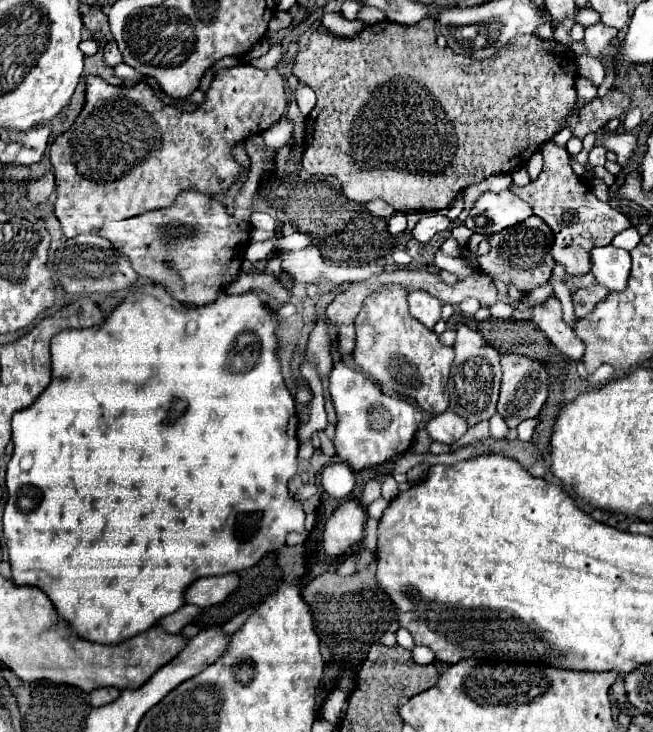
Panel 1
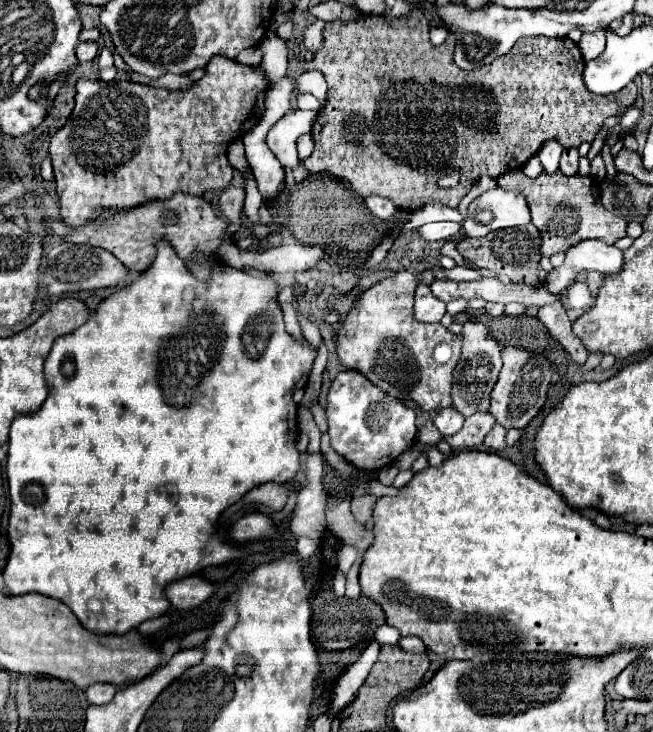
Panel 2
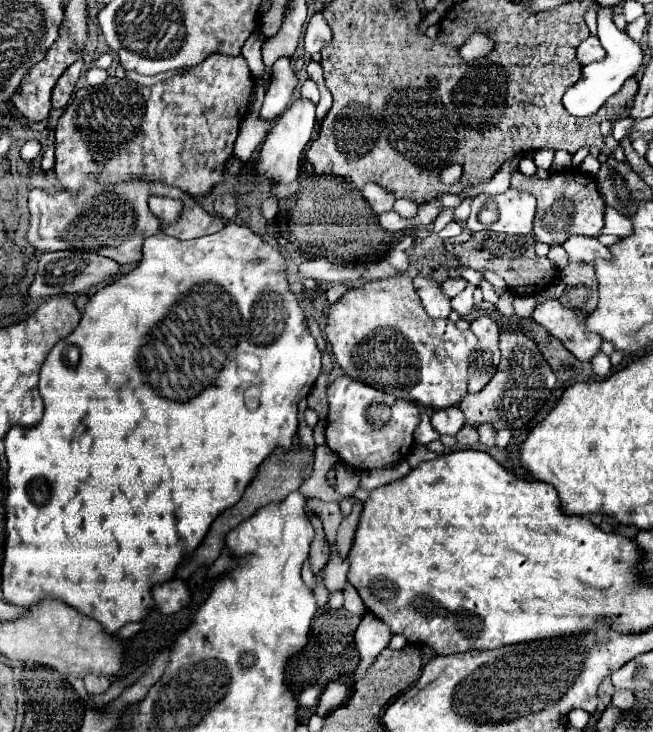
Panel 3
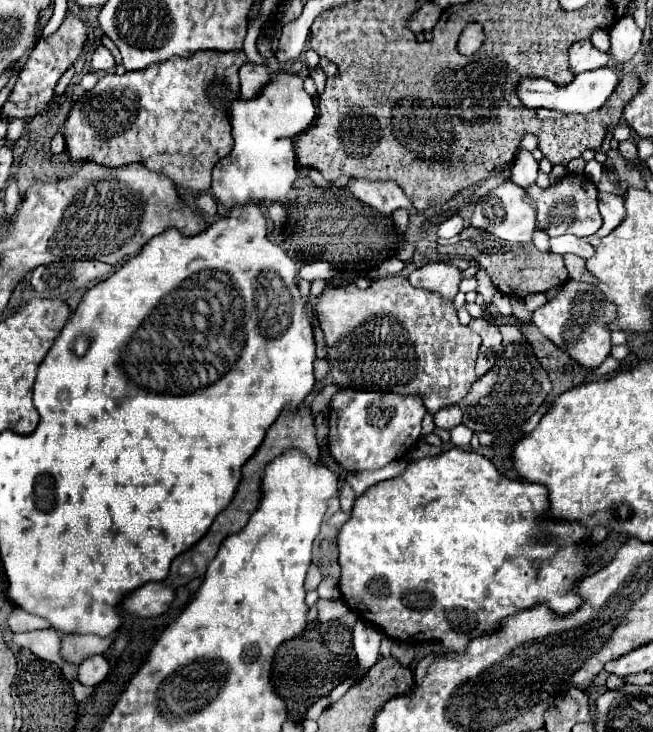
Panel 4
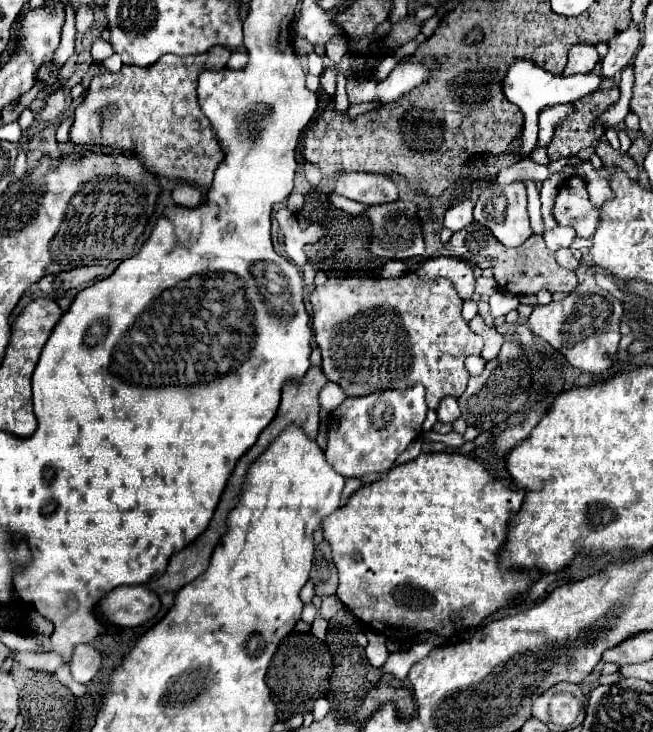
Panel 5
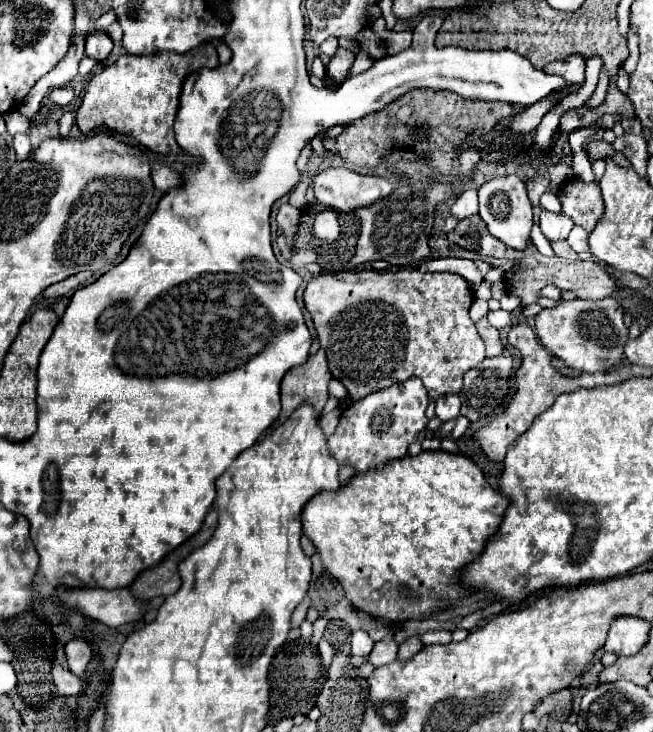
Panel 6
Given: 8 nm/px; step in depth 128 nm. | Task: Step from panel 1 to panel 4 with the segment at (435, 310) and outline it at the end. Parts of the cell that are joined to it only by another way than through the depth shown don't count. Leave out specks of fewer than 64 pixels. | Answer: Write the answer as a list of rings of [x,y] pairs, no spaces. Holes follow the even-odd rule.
[[[436,262],[436,264],[426,264],[414,270],[408,276],[408,280],[412,286],[440,292],[444,298],[454,300],[454,296],[458,294],[460,280],[462,280],[462,270],[446,262]]]

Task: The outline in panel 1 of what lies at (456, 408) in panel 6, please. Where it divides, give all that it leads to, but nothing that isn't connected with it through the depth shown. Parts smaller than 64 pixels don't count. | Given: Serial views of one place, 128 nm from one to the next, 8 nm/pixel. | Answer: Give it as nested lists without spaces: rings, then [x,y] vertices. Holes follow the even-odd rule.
[[[446,410],[442,414],[436,414],[430,422],[428,422],[428,432],[432,436],[432,440],[436,442],[444,442],[444,444],[452,444],[458,438],[462,438],[468,430],[468,424],[464,420],[460,420],[460,416],[456,416],[456,412]]]

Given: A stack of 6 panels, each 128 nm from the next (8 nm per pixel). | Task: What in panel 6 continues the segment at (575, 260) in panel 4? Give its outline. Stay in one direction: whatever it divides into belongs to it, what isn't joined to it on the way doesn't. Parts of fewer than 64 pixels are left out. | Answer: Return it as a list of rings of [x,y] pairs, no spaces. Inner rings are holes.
[[[556,240],[556,242],[552,242],[552,248],[554,248],[554,252],[556,252],[560,258],[578,260],[578,254],[570,248],[570,244],[568,244],[566,240]]]

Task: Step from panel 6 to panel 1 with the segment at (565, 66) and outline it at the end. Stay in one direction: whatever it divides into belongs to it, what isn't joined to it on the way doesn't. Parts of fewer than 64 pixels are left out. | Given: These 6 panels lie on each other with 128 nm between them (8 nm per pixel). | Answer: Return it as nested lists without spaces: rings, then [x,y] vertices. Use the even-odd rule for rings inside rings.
[[[594,24],[588,26],[584,32],[584,46],[586,46],[586,56],[590,58],[600,58],[600,54],[604,52],[604,48],[610,44],[612,36],[616,34],[616,28],[610,28],[606,24]]]

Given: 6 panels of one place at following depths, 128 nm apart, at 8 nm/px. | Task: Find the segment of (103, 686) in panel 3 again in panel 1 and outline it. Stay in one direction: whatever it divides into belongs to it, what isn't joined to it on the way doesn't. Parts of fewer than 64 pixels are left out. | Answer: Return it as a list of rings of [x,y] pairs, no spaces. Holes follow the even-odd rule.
[[[98,688],[98,690],[92,690],[90,702],[92,702],[92,706],[104,706],[104,704],[114,702],[118,698],[118,694],[120,694],[120,690],[116,690],[116,688]]]

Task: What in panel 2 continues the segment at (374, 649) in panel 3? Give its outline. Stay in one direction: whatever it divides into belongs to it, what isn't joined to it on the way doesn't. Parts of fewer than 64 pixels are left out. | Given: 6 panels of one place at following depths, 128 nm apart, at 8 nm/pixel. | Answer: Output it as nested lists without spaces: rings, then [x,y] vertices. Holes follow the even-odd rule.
[[[382,624],[374,632],[374,642],[378,642],[378,644],[396,644],[398,638],[400,638],[400,632],[388,624]]]

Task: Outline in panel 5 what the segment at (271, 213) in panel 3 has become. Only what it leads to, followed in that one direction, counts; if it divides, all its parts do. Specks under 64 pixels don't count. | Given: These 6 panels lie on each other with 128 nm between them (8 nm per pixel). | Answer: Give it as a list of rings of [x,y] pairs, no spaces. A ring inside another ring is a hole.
[[[280,208],[276,214],[276,220],[284,232],[284,246],[286,246],[286,254],[290,256],[290,260],[296,266],[302,266],[306,262],[306,254],[302,250],[304,242],[302,242],[302,228],[296,220],[296,216],[288,210],[288,208]]]

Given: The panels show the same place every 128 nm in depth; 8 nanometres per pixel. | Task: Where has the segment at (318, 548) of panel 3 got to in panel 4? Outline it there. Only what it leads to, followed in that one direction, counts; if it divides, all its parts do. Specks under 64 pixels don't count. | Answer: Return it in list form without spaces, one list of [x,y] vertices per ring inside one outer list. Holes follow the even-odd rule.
[[[312,566],[312,568],[308,570],[308,576],[306,576],[306,592],[316,590],[320,582],[322,582],[322,574],[320,574],[320,570],[318,570],[316,566]]]

